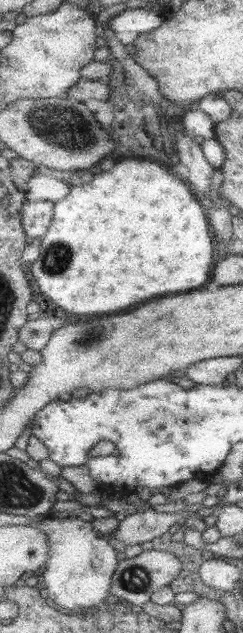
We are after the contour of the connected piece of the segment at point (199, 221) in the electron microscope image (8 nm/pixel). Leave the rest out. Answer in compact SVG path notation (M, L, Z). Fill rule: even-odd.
M140 159L122 161L122 163L116 165L114 171L102 173L100 177L96 177L94 181L90 181L88 185L84 185L84 187L72 186L72 193L64 201L55 203L55 214L52 220L52 227L50 227L50 233L45 235L41 240L39 257L29 262L32 277L36 280L43 299L44 297L54 299L62 309L66 309L70 313L78 313L78 315L116 313L116 311L128 309L128 307L132 307L136 303L148 301L152 297L162 297L166 293L184 293L184 291L190 291L190 289L198 289L198 287L209 283L210 277L212 277L210 273L214 271L217 263L217 260L214 259L216 251L212 249L214 241L212 241L212 235L210 235L212 225L209 222L207 212L200 205L199 199L194 197L192 189L186 183L182 183L182 179L178 179L166 167L162 167L158 163L152 163L152 161L140 161Z

